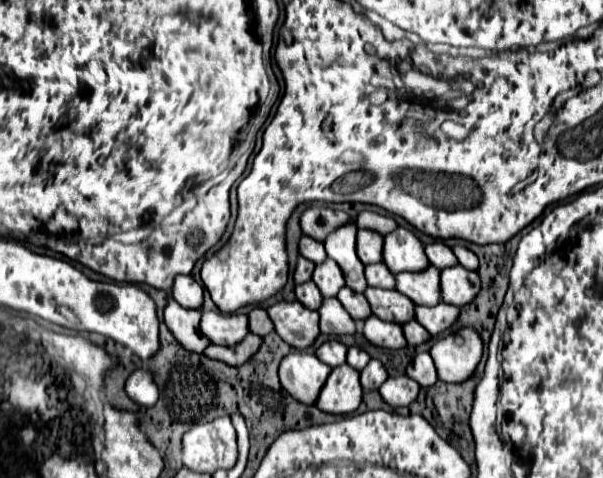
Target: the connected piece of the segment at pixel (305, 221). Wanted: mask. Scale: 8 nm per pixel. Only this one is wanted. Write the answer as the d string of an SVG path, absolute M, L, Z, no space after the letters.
M311 206L301 214L301 228L303 228L303 234L323 242L323 238L331 230L335 230L335 226L341 226L343 222L349 222L349 220L351 220L349 214L345 214L341 210Z

